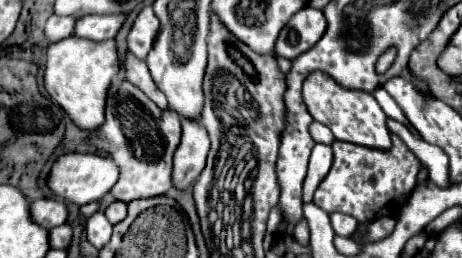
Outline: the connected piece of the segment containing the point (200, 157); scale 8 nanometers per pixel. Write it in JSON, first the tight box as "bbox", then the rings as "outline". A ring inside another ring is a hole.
{"bbox":[172,120,210,190],"outline":[[[180,120],[182,142],[174,152],[172,186],[178,190],[190,188],[206,164],[206,154],[210,148],[208,134],[202,124],[192,124],[192,120]]]}

